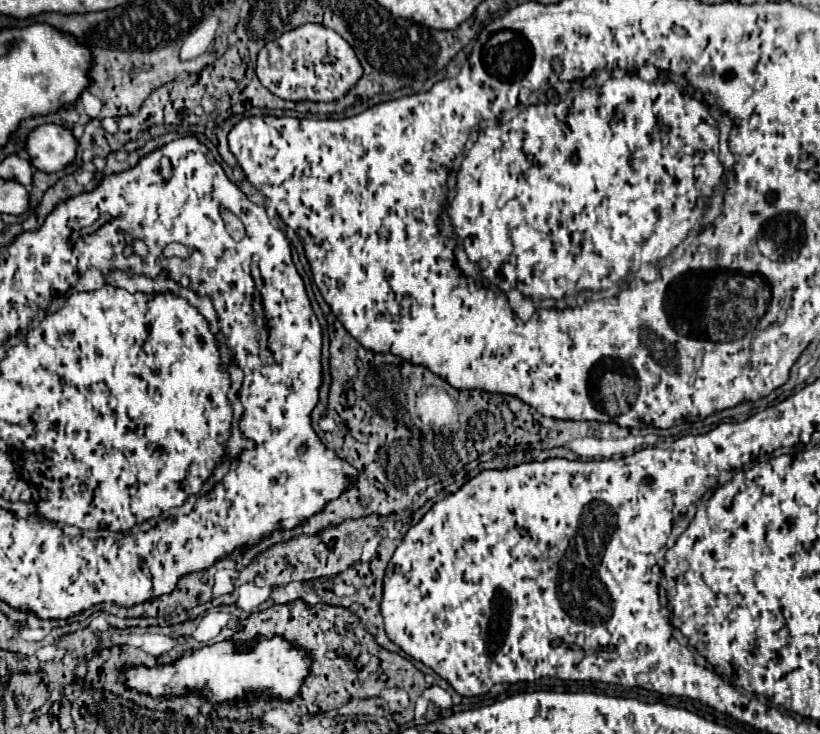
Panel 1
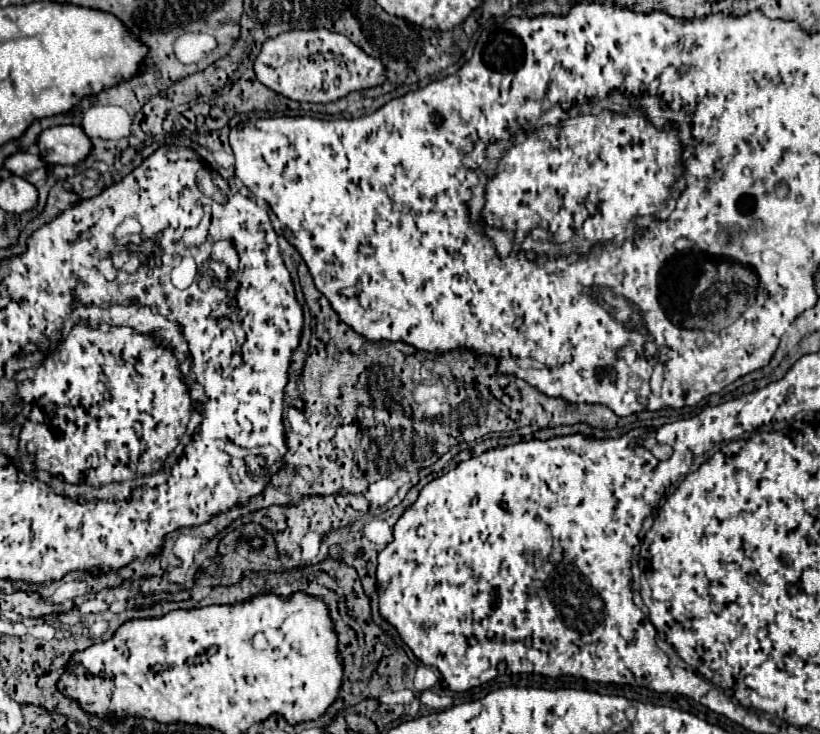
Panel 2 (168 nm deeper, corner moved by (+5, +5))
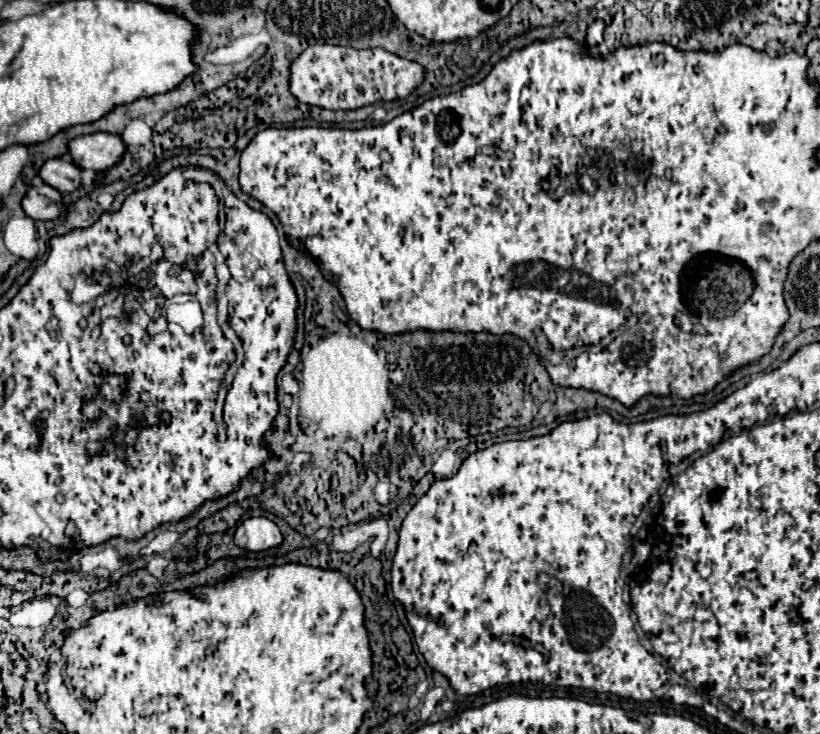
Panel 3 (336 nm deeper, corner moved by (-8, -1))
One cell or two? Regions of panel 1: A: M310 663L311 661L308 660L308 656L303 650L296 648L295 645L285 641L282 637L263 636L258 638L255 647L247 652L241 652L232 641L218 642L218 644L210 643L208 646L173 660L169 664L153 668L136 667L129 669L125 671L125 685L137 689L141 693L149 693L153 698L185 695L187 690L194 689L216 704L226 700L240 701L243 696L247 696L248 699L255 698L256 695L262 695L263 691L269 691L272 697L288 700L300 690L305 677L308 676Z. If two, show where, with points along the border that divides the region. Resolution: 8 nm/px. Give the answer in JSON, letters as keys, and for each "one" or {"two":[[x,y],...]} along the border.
{"A":"one"}

